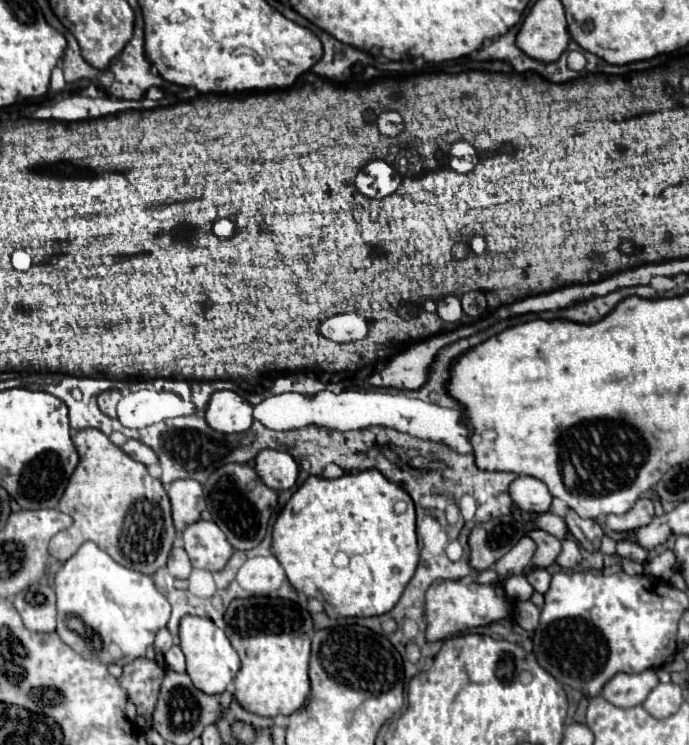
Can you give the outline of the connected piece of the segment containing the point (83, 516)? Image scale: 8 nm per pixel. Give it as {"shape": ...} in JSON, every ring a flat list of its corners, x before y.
{"shape":[[99,429,79,431,73,437,73,445,79,453,79,463,59,501,59,509,73,517,73,525,49,541,49,553,59,561,67,561,81,543,93,541,117,563,153,575,167,563,173,539,177,537,165,493,169,485,164,487,145,467,157,463,157,455,151,447,135,439,127,439,121,447,123,453]]}

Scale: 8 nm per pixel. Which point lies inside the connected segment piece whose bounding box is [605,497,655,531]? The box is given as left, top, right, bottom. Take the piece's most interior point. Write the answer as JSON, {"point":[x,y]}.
{"point":[641,515]}

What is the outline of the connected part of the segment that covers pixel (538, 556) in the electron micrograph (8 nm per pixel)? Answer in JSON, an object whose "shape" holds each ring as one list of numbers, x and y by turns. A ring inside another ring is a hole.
{"shape":[[533,529,533,531,527,531,525,535,531,537,535,541,535,545,537,545,531,563,535,567,549,567,549,565,553,565,557,553,561,551,561,541,557,537,553,537,551,533,543,531,543,529]]}

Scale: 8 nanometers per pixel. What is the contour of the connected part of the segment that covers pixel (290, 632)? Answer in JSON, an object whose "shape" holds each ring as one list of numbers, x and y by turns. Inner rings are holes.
{"shape":[[247,597,229,603,225,623,225,633,241,657,241,669,233,681,239,705,261,717,297,711,311,693,307,675,311,658,311,637,307,633,313,633,311,615,287,599]]}

